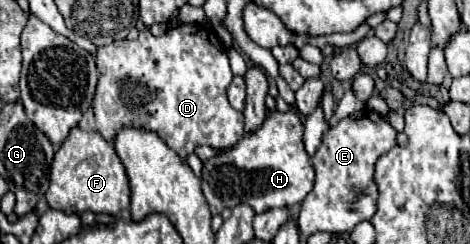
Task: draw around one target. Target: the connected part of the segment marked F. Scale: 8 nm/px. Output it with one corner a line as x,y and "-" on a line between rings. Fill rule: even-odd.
75,126
67,140
61,144
61,148
55,152
53,164
51,164
51,174
49,174
49,190
47,190
47,204
55,210
61,210
65,214
81,214
85,210
91,212
105,212
111,216
117,216
125,210
129,210
129,178
125,172
123,162
119,160
115,148
111,142
107,142
99,132
93,130
81,130
79,126

